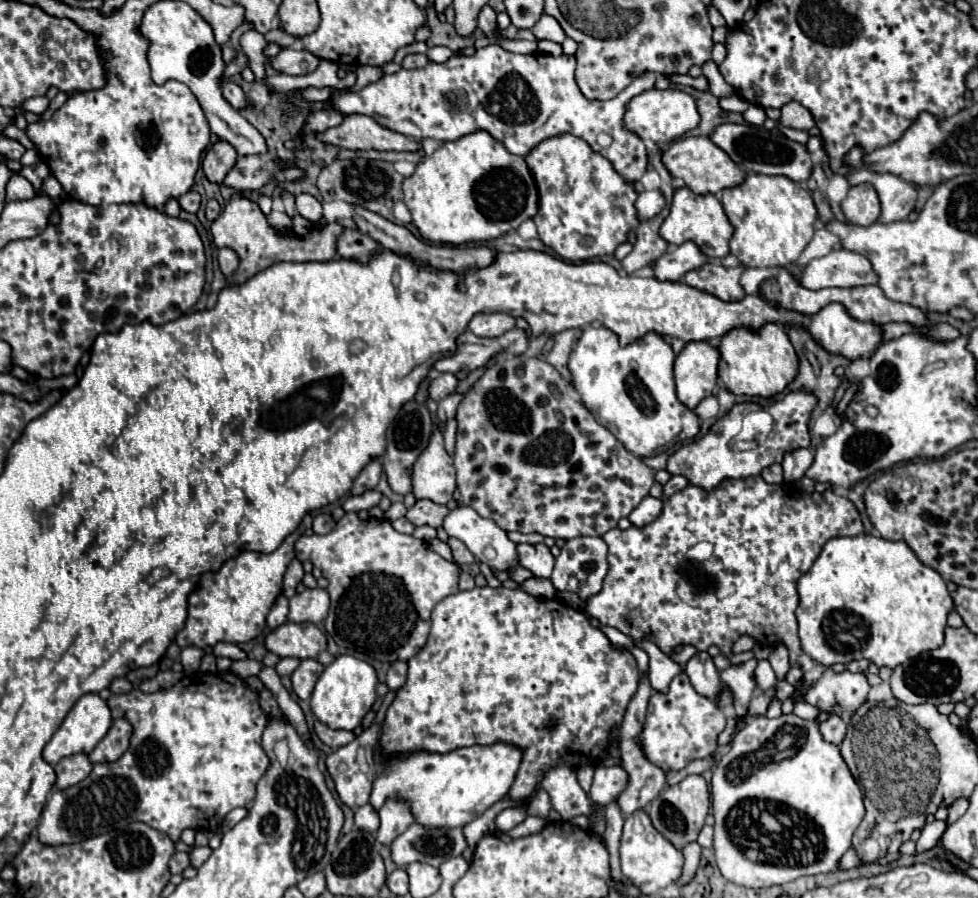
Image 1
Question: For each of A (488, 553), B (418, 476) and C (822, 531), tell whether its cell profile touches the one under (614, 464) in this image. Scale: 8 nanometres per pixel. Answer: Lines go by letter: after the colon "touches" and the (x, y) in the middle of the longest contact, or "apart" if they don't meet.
A: touches (484, 516)
B: touches (455, 472)
C: touches (609, 530)

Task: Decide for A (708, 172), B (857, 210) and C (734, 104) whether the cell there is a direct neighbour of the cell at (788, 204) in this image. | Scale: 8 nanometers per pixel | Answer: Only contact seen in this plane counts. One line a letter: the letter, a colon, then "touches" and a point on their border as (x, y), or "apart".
A: touches (732, 186)
B: apart
C: apart

